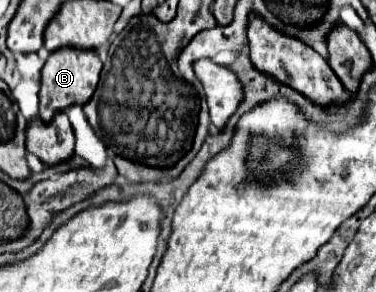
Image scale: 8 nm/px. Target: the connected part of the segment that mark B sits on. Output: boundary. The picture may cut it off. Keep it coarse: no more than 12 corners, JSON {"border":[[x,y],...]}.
{"border":[[95,49],[51,51],[39,115],[91,99],[101,75]]}

